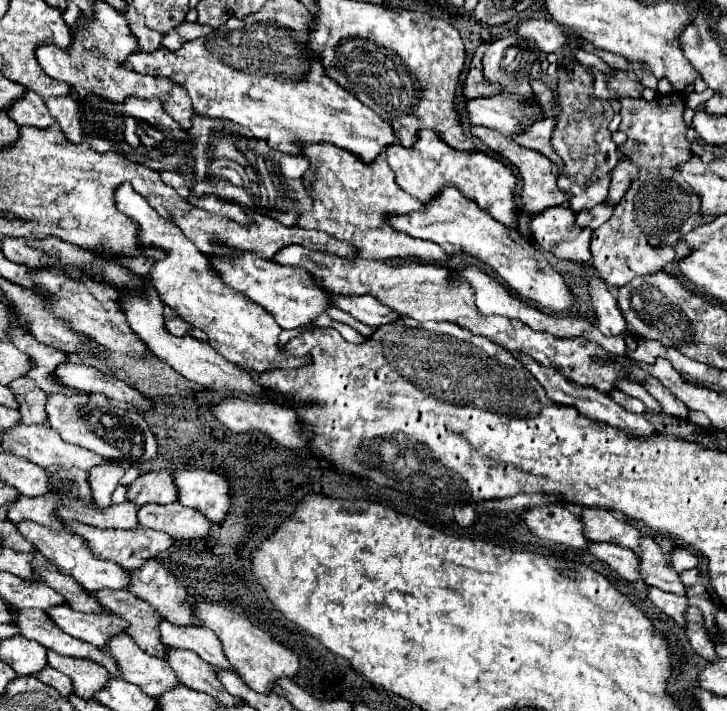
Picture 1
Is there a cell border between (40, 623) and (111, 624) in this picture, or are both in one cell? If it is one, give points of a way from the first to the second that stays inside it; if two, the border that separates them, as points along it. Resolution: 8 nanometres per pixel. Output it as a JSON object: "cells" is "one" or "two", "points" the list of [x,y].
{"cells":"two","points":[[47,610],[50,619],[53,619],[54,623],[57,623],[58,627],[62,628],[62,631],[91,644]]}

